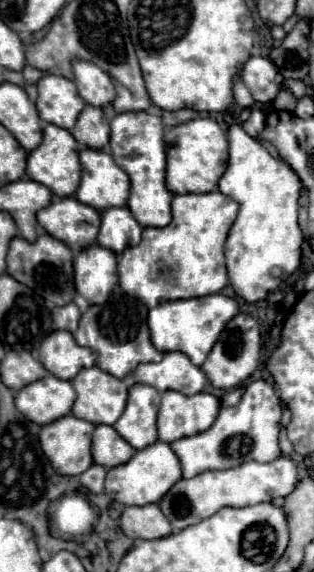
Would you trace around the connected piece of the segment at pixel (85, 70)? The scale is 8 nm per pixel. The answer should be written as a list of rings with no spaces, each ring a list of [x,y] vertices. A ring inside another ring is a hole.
[[[73,59],[71,67],[77,91],[85,99],[85,103],[95,107],[111,105],[111,101],[115,99],[115,87],[111,77],[101,67],[85,59]]]

